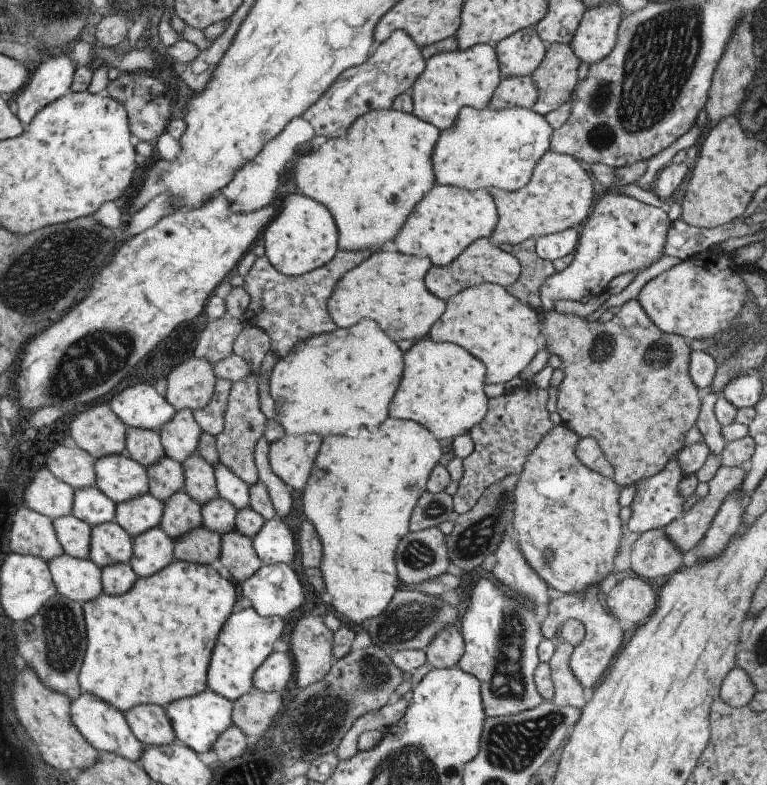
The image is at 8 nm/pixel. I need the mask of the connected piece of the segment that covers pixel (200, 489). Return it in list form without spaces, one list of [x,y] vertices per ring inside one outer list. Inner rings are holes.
[[[197,451],[189,454],[189,458],[185,458],[181,466],[184,479],[182,490],[189,498],[195,500],[199,506],[203,506],[217,496],[214,468],[205,460],[201,460]]]

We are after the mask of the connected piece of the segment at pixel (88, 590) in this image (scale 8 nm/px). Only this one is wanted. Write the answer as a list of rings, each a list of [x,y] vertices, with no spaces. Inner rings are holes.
[[[59,554],[46,562],[55,591],[68,600],[85,604],[102,593],[100,569],[87,560]]]

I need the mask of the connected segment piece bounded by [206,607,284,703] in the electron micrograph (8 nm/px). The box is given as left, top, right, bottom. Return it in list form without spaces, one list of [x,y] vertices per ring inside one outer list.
[[[252,607],[234,609],[213,646],[206,672],[206,689],[231,703],[247,694],[253,689],[253,672],[273,652],[273,643],[281,636],[283,625],[283,619],[261,617]]]

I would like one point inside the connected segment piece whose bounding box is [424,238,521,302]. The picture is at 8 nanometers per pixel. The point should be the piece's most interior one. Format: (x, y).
(480, 263)

